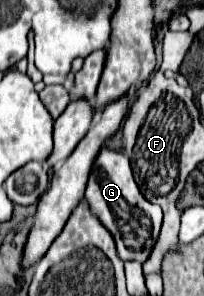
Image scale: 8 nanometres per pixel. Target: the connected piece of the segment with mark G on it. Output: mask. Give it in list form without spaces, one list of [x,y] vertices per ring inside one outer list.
[[[106,147],[100,151],[100,157],[96,159],[96,169],[92,169],[92,177],[88,179],[86,201],[90,205],[90,211],[98,217],[98,221],[112,233],[122,261],[144,263],[150,257],[152,247],[160,235],[164,213],[162,213],[160,205],[150,203],[142,195],[142,191],[134,179],[128,157],[124,157],[118,151],[106,149]]]

